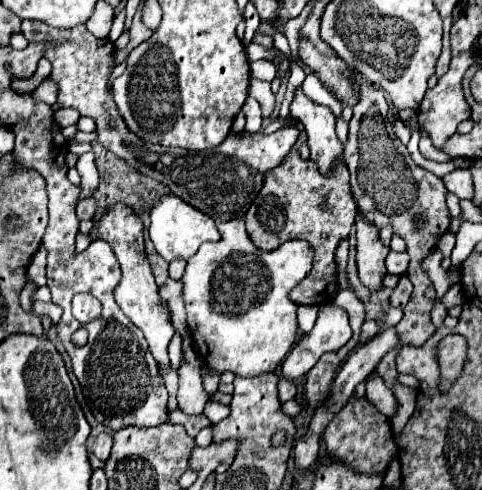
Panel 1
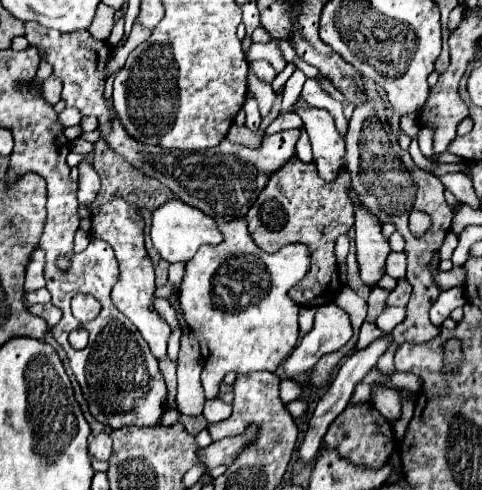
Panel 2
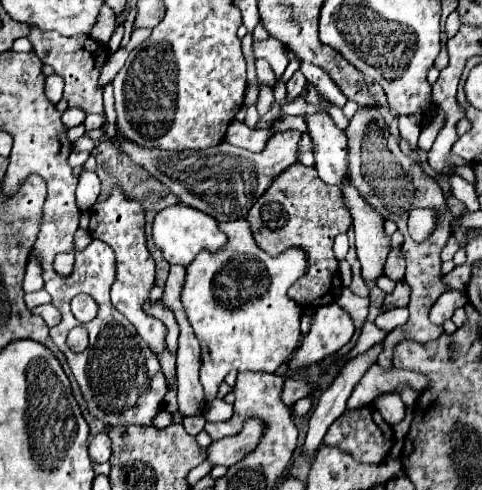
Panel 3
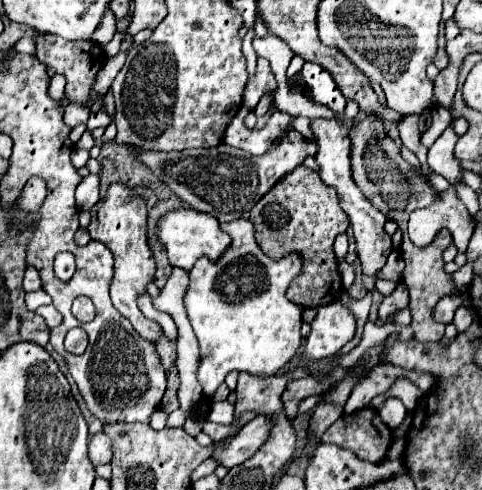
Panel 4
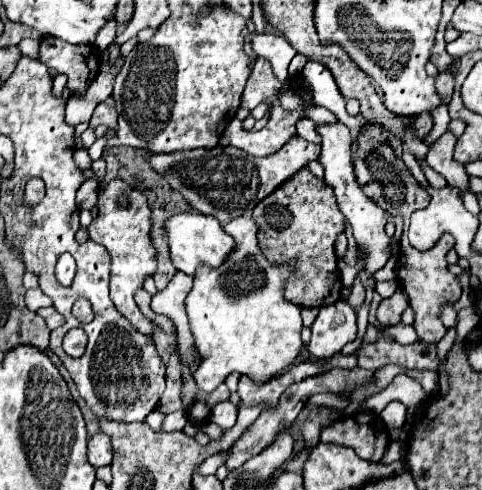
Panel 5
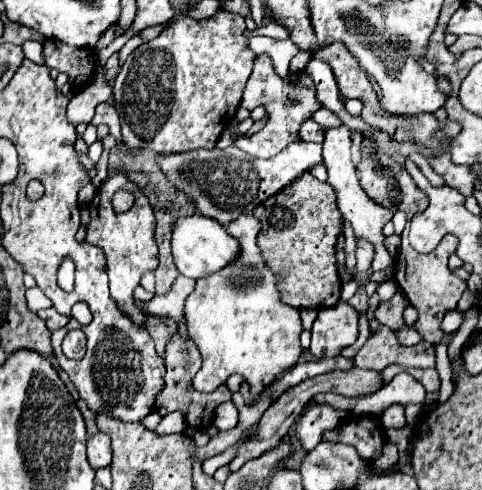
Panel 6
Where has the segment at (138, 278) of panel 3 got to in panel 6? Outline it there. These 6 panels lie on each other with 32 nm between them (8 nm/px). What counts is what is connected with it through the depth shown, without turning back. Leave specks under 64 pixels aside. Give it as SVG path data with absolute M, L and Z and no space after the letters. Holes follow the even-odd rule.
M112 176L96 190L94 202L90 206L90 224L88 224L86 242L98 246L104 252L104 256L108 260L110 294L116 300L116 304L120 304L120 308L126 310L128 316L140 326L144 326L144 314L140 310L136 310L136 306L132 302L132 292L140 284L140 276L144 272L156 270L156 266L158 266L158 246L154 242L154 228L156 228L156 218L154 218L152 206L138 184L130 182L124 176ZM118 188L132 190L136 196L134 206L124 214L116 214L112 210L112 196Z

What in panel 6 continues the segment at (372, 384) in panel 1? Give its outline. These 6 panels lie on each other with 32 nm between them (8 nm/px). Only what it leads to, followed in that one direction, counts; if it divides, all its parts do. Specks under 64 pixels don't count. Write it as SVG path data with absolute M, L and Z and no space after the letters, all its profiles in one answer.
M392 404L388 410L382 414L382 426L384 428L404 428L406 418L404 418L404 408L400 404Z

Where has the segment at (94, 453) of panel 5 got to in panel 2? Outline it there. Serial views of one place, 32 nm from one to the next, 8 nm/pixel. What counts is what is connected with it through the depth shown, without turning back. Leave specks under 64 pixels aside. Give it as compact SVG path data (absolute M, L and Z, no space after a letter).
M106 432L94 436L94 440L90 442L90 456L96 460L108 460L112 452L112 440Z

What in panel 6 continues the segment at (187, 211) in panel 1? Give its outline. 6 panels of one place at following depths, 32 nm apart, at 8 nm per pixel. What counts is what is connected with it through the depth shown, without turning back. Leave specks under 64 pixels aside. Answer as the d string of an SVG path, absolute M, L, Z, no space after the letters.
M194 214L192 218L176 220L172 236L172 254L174 254L174 264L182 276L200 280L236 262L236 258L240 256L240 244L234 236L226 232L224 226L216 224L216 220L206 218L202 214Z

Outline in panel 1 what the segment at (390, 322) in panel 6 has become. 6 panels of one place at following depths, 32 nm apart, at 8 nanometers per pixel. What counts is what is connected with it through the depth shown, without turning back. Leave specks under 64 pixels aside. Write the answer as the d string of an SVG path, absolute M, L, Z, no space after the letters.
M402 276L398 286L390 294L390 306L406 306L410 294L412 294L412 284L406 282L406 276Z

